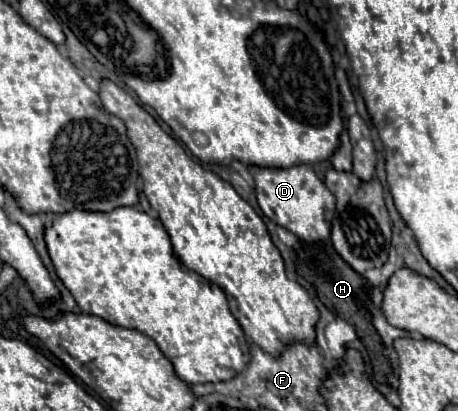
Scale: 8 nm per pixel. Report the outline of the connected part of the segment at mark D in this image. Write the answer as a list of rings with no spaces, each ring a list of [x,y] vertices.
[[[305,164],[291,166],[291,168],[255,168],[251,166],[249,172],[253,174],[255,184],[257,184],[259,208],[271,222],[293,232],[303,242],[329,240],[335,198],[309,166]]]

